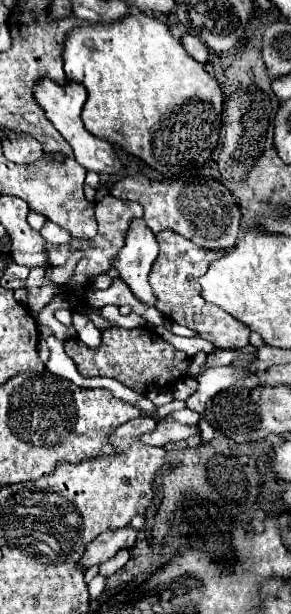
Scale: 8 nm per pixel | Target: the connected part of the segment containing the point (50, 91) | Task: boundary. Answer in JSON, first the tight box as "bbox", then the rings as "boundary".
{"bbox":[34,78,122,174],"boundary":[[[40,78],[34,86],[34,100],[40,104],[40,108],[44,110],[46,118],[54,124],[54,128],[62,134],[62,138],[72,146],[74,150],[74,158],[86,168],[86,170],[94,170],[98,174],[116,174],[122,170],[122,162],[118,160],[118,156],[114,154],[114,148],[110,142],[104,142],[96,136],[92,136],[80,118],[80,112],[84,108],[86,102],[86,88],[80,82],[66,82],[66,84],[56,84],[50,78]]]}

